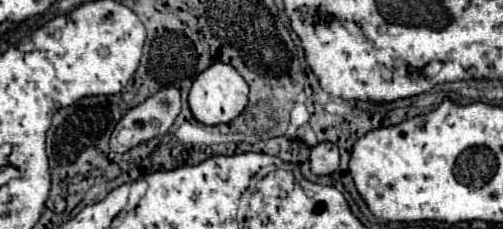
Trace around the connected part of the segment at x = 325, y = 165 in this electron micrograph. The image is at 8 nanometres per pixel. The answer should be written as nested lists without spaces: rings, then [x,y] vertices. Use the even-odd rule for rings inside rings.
[[[321,142],[311,150],[311,172],[317,176],[333,174],[339,168],[339,150],[331,142]]]

